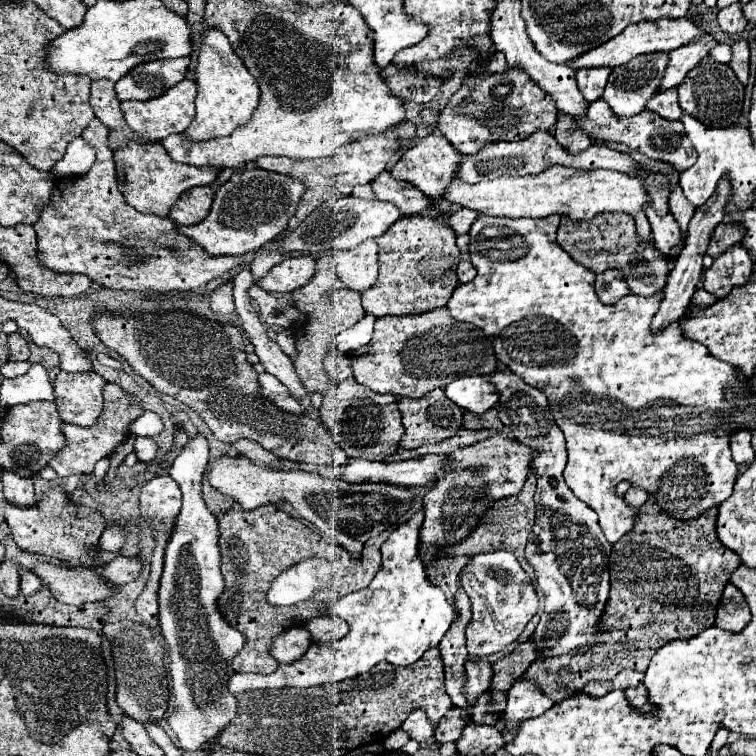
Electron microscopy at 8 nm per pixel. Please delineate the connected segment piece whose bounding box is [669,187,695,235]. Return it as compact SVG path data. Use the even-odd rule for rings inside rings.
M677 187L677 189L671 193L671 197L669 197L669 209L671 209L673 217L677 219L677 223L681 225L683 235L685 235L687 225L689 225L689 221L691 221L691 217L693 217L695 207L693 207L693 203L689 203L689 201L685 199L681 187Z

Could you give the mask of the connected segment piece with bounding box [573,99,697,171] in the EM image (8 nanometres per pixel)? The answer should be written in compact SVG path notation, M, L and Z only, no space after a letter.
M597 99L597 101L589 103L585 113L577 115L573 119L577 123L577 129L583 131L589 139L621 143L621 145L629 147L631 151L639 151L639 153L647 155L649 159L667 161L677 171L685 171L685 169L689 169L689 165L695 163L697 155L693 151L693 145L691 145L689 137L685 135L685 129L683 129L681 121L665 121L659 115L653 115L651 111L641 111L641 115L633 115L629 119L613 119L613 113L609 111L609 107L605 107L603 99Z

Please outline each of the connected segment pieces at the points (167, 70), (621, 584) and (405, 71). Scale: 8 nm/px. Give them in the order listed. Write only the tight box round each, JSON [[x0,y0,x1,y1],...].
[[115,57,189,101],[521,497,741,703],[379,65,443,103]]

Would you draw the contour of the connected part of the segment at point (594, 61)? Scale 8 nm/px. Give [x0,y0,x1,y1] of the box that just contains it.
[569,19,709,69]

